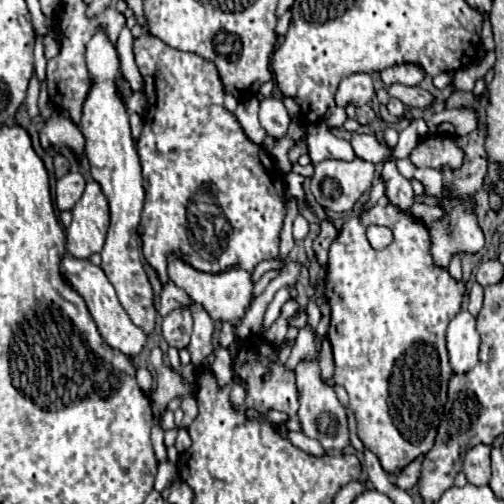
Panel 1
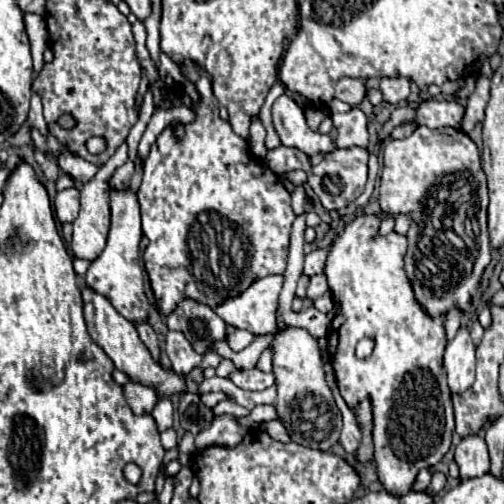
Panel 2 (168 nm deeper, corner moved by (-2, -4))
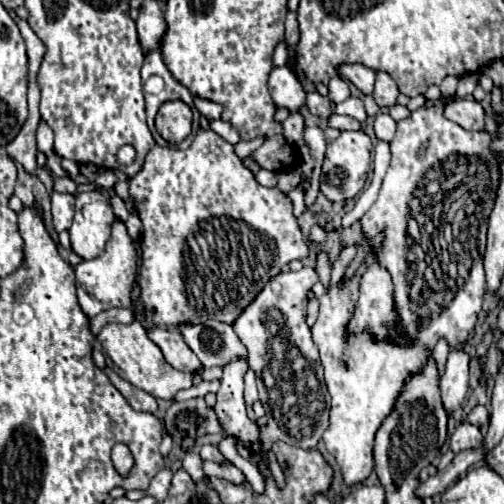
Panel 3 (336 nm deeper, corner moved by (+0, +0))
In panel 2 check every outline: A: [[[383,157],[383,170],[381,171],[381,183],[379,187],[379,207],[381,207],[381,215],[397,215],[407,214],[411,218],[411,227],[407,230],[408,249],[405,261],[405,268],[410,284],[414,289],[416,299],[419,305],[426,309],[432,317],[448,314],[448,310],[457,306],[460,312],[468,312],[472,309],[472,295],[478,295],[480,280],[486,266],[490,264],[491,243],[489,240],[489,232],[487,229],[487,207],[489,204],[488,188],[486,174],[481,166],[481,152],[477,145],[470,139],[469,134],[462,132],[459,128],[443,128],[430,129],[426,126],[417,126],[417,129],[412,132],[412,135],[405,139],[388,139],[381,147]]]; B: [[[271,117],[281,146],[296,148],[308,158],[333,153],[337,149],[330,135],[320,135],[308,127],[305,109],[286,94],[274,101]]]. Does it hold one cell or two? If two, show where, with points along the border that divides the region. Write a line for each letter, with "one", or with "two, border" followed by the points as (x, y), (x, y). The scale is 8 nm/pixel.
A: one
B: one

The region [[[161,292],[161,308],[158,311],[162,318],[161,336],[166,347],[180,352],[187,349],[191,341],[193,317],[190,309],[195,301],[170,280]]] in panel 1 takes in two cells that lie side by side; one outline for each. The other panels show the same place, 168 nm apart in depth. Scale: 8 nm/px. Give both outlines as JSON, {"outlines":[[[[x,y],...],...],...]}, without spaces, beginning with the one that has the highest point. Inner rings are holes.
{"outlines":[[[[168,280],[168,283],[163,286],[161,290],[161,308],[158,311],[158,315],[161,318],[166,317],[171,311],[180,308],[192,308],[195,301],[191,299],[188,293],[184,292],[184,289],[174,285],[174,282]]],[[[189,308],[175,309],[162,318],[161,336],[164,345],[174,348],[177,352],[187,349],[192,331],[193,317]]]]}

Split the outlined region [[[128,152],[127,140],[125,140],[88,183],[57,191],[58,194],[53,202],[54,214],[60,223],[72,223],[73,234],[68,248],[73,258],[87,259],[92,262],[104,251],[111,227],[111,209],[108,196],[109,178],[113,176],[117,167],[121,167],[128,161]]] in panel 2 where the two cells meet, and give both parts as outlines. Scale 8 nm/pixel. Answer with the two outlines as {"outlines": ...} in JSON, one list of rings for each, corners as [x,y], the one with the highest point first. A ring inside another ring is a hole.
{"outlines":[[[[125,140],[116,149],[114,155],[99,168],[98,173],[88,183],[80,185],[79,214],[72,223],[73,234],[71,243],[68,244],[69,252],[73,258],[87,259],[89,262],[92,262],[104,251],[111,227],[111,209],[108,196],[109,178],[113,176],[117,167],[121,167],[128,161],[128,152],[127,140]]],[[[80,185],[57,191],[54,199],[54,214],[60,223],[73,223],[80,209]]]]}

